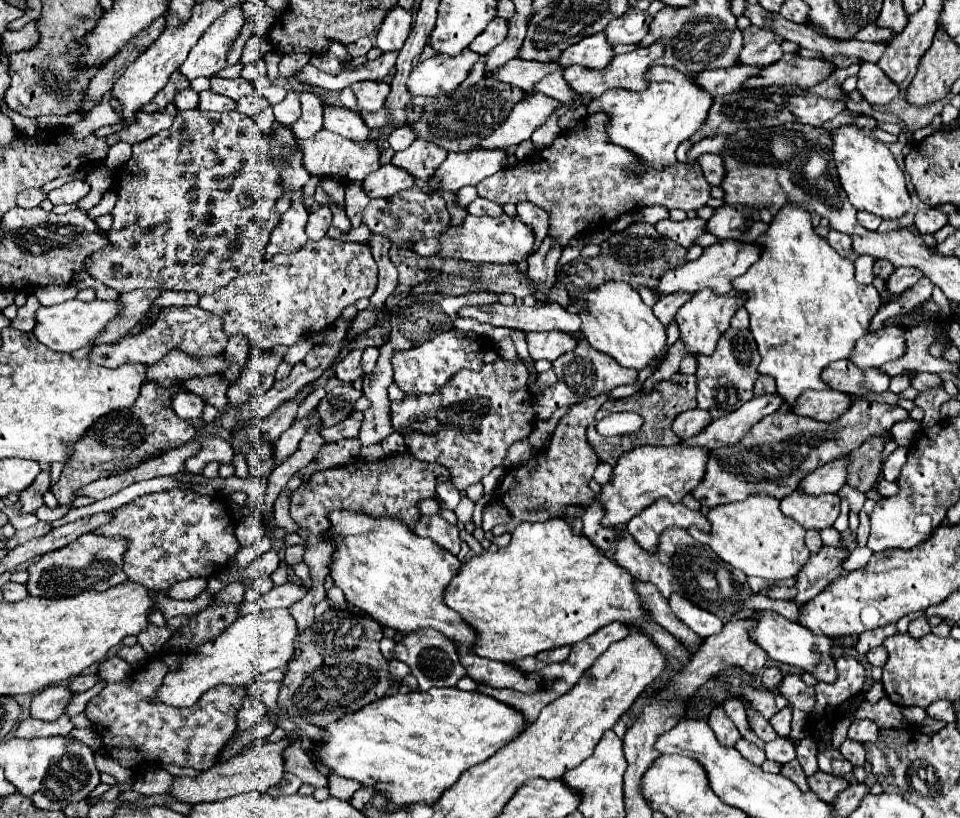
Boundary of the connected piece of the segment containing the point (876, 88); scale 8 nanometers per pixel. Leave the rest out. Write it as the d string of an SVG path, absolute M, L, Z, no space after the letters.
M863 62L857 72L857 90L869 104L887 104L899 96L899 88L873 62Z

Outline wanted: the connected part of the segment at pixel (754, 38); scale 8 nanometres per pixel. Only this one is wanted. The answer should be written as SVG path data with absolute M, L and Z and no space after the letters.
M747 26L743 30L743 48L737 56L737 64L745 66L769 66L783 56L783 38L771 28Z

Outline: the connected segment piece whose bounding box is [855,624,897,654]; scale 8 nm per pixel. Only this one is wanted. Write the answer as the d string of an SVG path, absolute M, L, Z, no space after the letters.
M887 624L887 626L883 626L883 628L879 628L879 630L863 632L863 634L859 636L859 642L857 642L855 648L857 648L859 654L867 654L871 648L881 646L881 644L883 644L883 638L887 638L889 634L895 634L895 632L897 632L895 624Z

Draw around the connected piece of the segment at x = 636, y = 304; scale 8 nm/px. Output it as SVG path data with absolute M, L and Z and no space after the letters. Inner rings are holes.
M609 280L601 284L601 288L579 292L575 300L583 300L585 306L579 310L581 316L581 334L583 338L599 352L609 354L625 368L643 370L651 364L653 358L657 358L665 350L665 328L655 318L649 306L643 304L637 290L631 284L625 284L621 280Z

